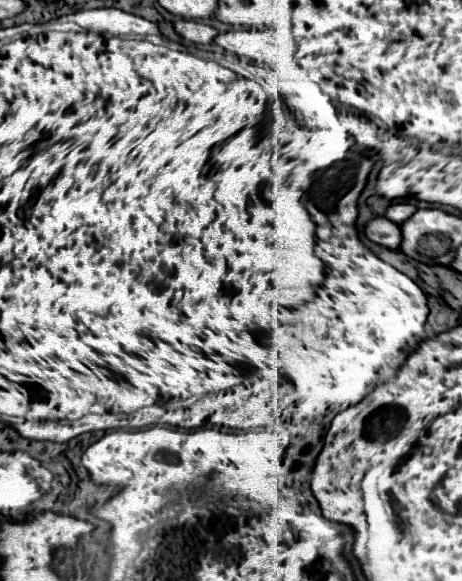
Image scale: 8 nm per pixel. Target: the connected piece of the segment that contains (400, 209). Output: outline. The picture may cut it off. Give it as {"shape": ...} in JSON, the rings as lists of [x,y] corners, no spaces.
{"shape":[[[398,202],[398,204],[392,204],[388,210],[386,210],[386,218],[390,218],[392,222],[396,224],[402,224],[408,216],[412,216],[412,212],[416,212],[416,206],[408,204],[408,202]]]}

